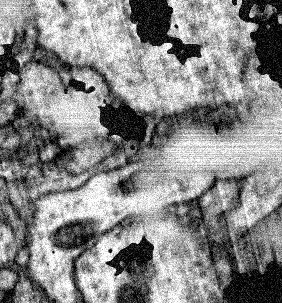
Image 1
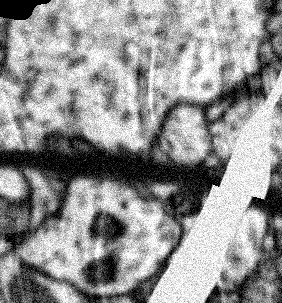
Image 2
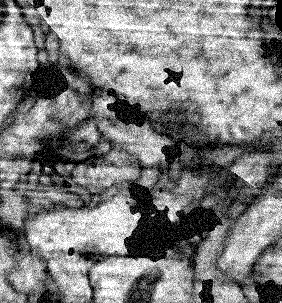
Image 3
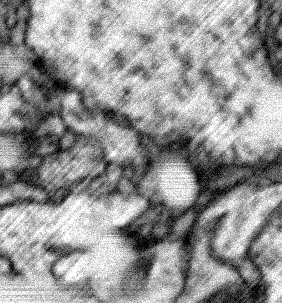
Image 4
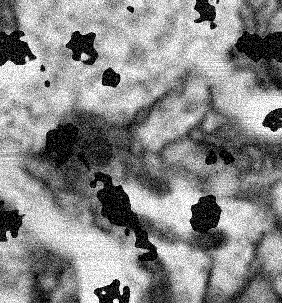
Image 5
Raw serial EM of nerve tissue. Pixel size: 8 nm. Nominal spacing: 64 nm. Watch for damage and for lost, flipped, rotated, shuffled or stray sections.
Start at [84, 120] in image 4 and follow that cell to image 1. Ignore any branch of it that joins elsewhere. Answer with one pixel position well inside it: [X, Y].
[93, 101]

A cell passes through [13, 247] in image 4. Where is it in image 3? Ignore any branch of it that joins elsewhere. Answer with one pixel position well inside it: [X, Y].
[72, 241]

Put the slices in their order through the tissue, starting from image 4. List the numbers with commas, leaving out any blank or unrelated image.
4, 3, 5, 2, 1

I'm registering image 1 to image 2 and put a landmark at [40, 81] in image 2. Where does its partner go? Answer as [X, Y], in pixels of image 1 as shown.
[230, 60]

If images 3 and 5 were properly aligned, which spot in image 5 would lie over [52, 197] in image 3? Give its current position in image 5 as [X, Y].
[249, 184]

